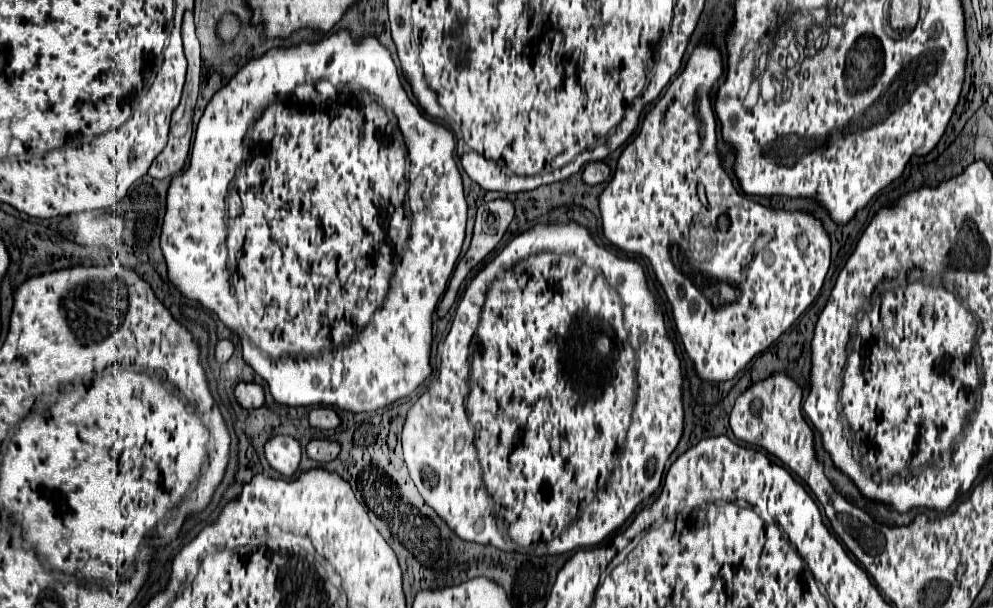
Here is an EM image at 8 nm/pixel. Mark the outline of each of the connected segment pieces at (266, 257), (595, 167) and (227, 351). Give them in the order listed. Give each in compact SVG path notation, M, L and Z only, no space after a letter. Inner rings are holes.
M341 30L323 38L315 46L303 42L301 46L287 50L273 48L265 56L247 62L229 84L211 98L195 132L191 168L187 168L183 176L171 180L161 232L161 248L167 260L169 280L187 298L199 300L205 308L217 312L221 322L241 336L245 362L269 384L275 402L287 406L337 406L339 410L351 412L385 408L411 394L431 374L431 316L461 254L467 220L467 202L463 196L461 174L453 160L453 150L453 134L445 126L429 120L419 106L407 98L393 58L377 38L365 38L361 44L353 44L349 32ZM329 296L331 320L323 320L329 308Z
M591 162L583 170L583 180L587 184L599 184L599 182L605 182L609 174L611 174L611 168L605 162Z
M219 340L217 350L215 350L217 362L227 362L233 356L233 350L235 350L235 346L233 346L231 340Z

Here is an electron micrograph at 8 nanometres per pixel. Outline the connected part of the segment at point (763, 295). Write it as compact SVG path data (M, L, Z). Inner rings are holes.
M703 38L693 50L683 74L669 84L653 110L647 112L639 134L623 150L613 178L599 196L605 238L617 248L645 256L651 262L657 280L673 306L675 326L685 352L693 360L697 374L715 382L733 378L755 354L767 350L805 312L817 298L831 260L831 242L819 220L809 214L773 210L747 200L745 194L739 194L733 188L731 178L721 168L715 134L717 124L709 100L709 90L721 74L721 54L709 44L709 38ZM699 180L705 184L707 204L697 196ZM721 214L731 218L731 226L725 232L717 230L715 250L713 226L717 226Z

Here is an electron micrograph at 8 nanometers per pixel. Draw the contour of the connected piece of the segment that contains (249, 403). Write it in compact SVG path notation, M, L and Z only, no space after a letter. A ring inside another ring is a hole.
M241 382L237 384L235 388L235 398L239 400L239 404L243 408L261 408L265 404L265 392L263 392L263 386L261 384L255 384L255 382Z

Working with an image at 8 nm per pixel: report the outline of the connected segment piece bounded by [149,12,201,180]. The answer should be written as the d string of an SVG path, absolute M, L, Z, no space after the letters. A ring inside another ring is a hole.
M187 12L187 16L183 18L182 23L182 39L185 46L185 56L189 60L189 68L187 68L187 82L183 88L181 104L175 108L173 112L173 120L171 120L171 132L169 132L169 142L165 146L165 150L153 160L149 174L153 178L171 178L175 174L179 174L185 166L187 154L189 154L189 146L191 146L191 134L193 134L193 112L195 112L195 102L197 102L197 94L199 94L199 85L201 84L201 56L199 56L199 40L195 36L195 24L193 24L193 14Z

